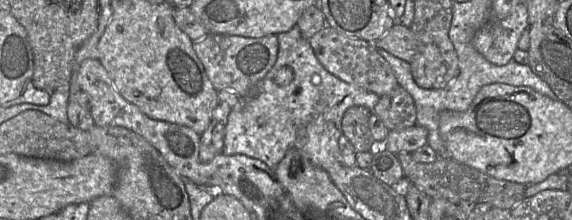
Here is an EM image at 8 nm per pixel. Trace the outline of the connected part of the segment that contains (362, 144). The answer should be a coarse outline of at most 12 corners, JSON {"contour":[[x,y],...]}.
{"contour":[[348,108],[342,131],[357,153],[377,147],[370,129],[373,111]]}

